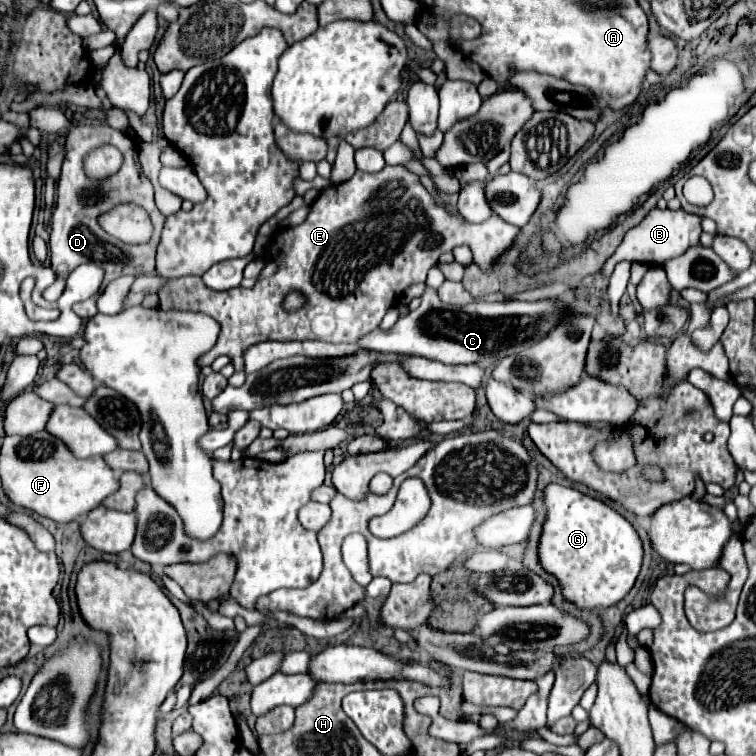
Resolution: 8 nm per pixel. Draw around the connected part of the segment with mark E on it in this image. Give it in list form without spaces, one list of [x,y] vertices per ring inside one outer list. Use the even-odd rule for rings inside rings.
[[[386,166],[384,170],[380,170],[380,172],[376,172],[376,174],[368,174],[368,172],[358,170],[348,182],[342,182],[342,184],[338,184],[338,186],[332,184],[332,186],[328,186],[326,190],[322,190],[320,196],[318,196],[318,198],[314,200],[314,204],[312,204],[312,214],[310,214],[302,224],[292,226],[292,228],[286,228],[284,236],[278,234],[278,240],[276,240],[276,242],[270,242],[266,254],[278,264],[278,270],[268,278],[268,282],[256,282],[256,286],[250,288],[250,290],[238,286],[230,290],[224,290],[224,292],[216,292],[216,290],[210,290],[210,288],[202,282],[202,278],[198,278],[198,276],[176,278],[176,280],[170,280],[170,284],[164,284],[162,290],[158,292],[158,294],[160,294],[160,308],[162,308],[162,310],[192,310],[192,312],[204,312],[204,314],[212,316],[212,318],[220,324],[220,336],[218,336],[218,342],[214,344],[214,348],[208,350],[204,356],[200,356],[198,364],[200,364],[200,366],[210,366],[218,356],[226,354],[226,356],[230,356],[230,360],[232,360],[232,364],[236,366],[236,370],[242,370],[242,368],[244,368],[244,358],[242,358],[242,354],[244,354],[246,348],[254,346],[256,342],[264,342],[264,340],[282,340],[282,342],[284,342],[284,340],[354,342],[354,340],[358,340],[358,336],[364,336],[366,332],[370,332],[370,330],[374,330],[374,328],[380,326],[380,322],[382,322],[386,310],[388,310],[390,306],[394,306],[396,300],[402,298],[402,294],[404,294],[404,290],[406,290],[408,286],[418,284],[418,282],[426,282],[428,270],[438,262],[438,256],[440,256],[442,252],[448,252],[448,250],[452,250],[452,248],[456,248],[456,246],[462,246],[462,244],[470,246],[470,250],[472,250],[472,254],[474,254],[474,262],[480,266],[480,270],[482,270],[484,274],[490,274],[492,268],[494,268],[494,264],[498,262],[498,258],[500,258],[502,254],[506,254],[506,252],[514,246],[514,242],[516,242],[516,238],[518,238],[518,232],[520,232],[518,226],[504,222],[498,214],[492,214],[486,222],[480,222],[480,224],[472,224],[472,222],[466,222],[466,220],[458,218],[456,214],[452,214],[452,212],[448,212],[446,208],[442,208],[440,204],[436,204],[436,200],[432,198],[432,194],[422,186],[420,178],[418,178],[416,174],[412,174],[412,172],[408,172],[408,170],[402,168],[402,166]],[[280,240],[286,242],[286,252],[280,248]],[[290,290],[300,290],[300,292],[308,298],[308,304],[306,304],[306,308],[302,308],[302,312],[288,314],[288,312],[282,310],[282,306],[280,306],[280,304],[282,304],[282,298],[284,298],[286,292],[290,292]]]

